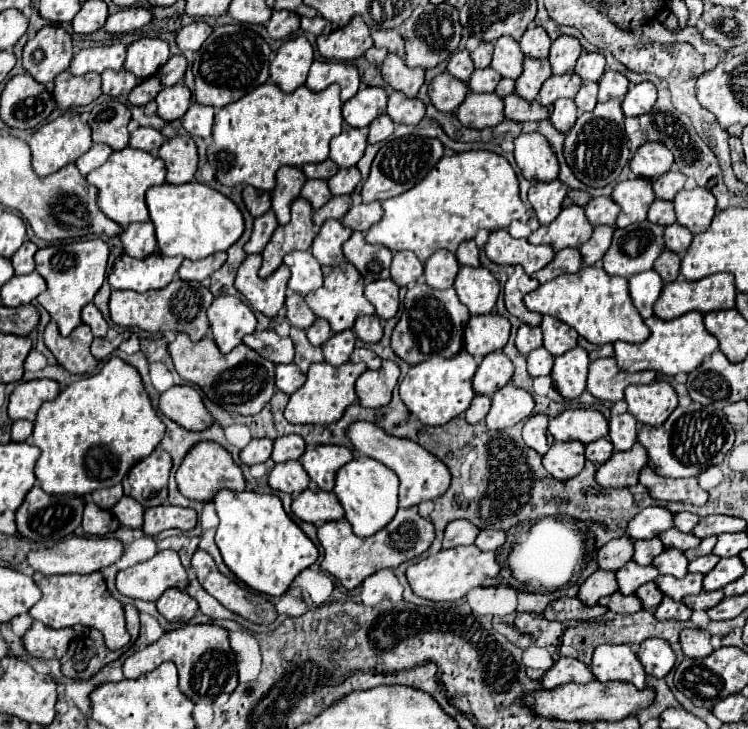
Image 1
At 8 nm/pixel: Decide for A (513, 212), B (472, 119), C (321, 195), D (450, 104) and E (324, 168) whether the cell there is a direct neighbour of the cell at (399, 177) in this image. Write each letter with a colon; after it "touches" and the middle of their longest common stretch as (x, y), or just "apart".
A: touches (416, 184)
B: apart
C: apart
D: apart
E: apart

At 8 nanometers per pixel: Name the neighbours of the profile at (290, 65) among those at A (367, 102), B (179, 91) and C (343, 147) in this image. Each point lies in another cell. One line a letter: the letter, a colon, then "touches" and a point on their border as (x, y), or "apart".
A: apart
B: apart
C: apart

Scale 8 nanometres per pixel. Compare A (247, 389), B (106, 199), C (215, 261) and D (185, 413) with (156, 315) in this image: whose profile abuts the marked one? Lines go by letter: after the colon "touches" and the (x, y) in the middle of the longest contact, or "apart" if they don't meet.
A: touches (190, 338)
B: apart
C: touches (188, 280)
D: apart

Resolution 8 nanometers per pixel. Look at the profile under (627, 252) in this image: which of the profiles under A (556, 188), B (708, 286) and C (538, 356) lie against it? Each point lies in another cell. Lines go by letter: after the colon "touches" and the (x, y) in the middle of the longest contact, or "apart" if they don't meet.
A: apart
B: apart
C: apart

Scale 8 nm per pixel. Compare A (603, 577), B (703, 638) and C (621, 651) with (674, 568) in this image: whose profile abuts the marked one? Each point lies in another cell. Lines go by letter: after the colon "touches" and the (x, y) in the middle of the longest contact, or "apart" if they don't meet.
A: apart
B: apart
C: apart

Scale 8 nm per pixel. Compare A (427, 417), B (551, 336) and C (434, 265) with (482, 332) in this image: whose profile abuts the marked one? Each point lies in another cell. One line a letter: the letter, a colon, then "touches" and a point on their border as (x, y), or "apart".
A: touches (467, 351)
B: apart
C: apart

